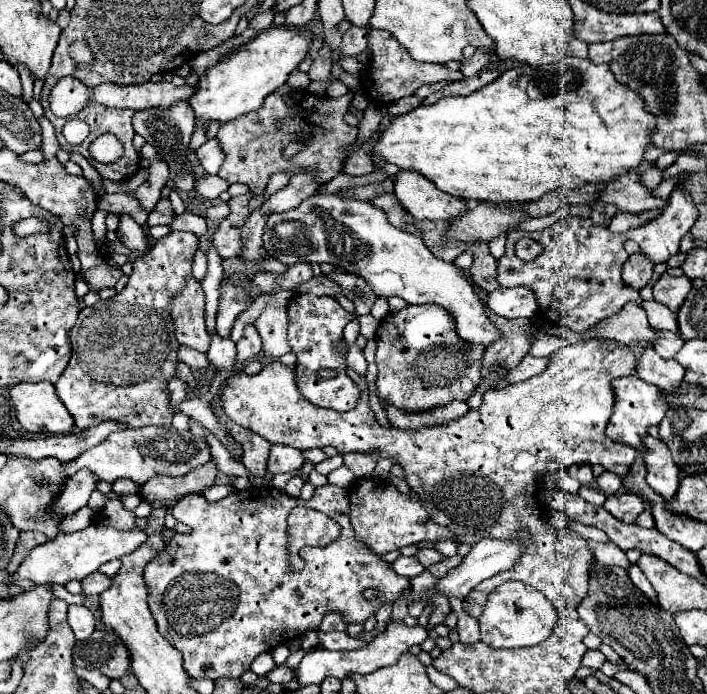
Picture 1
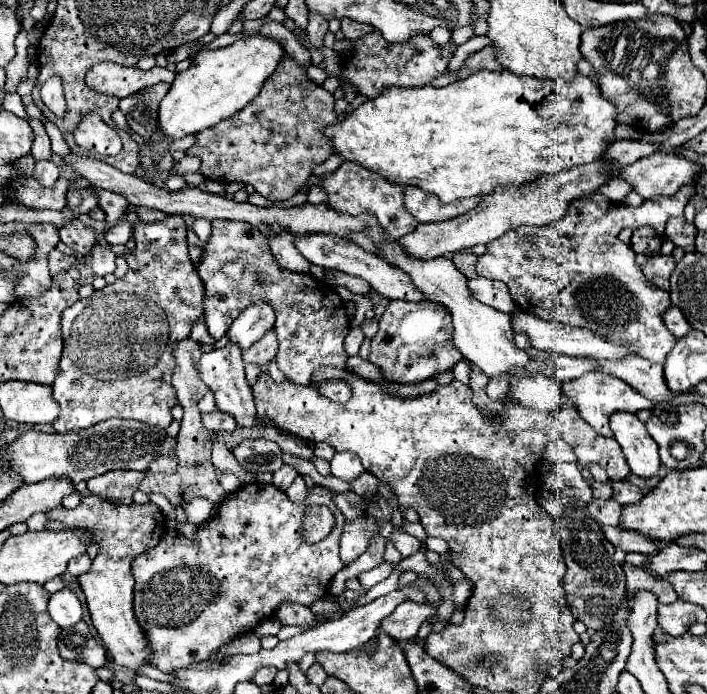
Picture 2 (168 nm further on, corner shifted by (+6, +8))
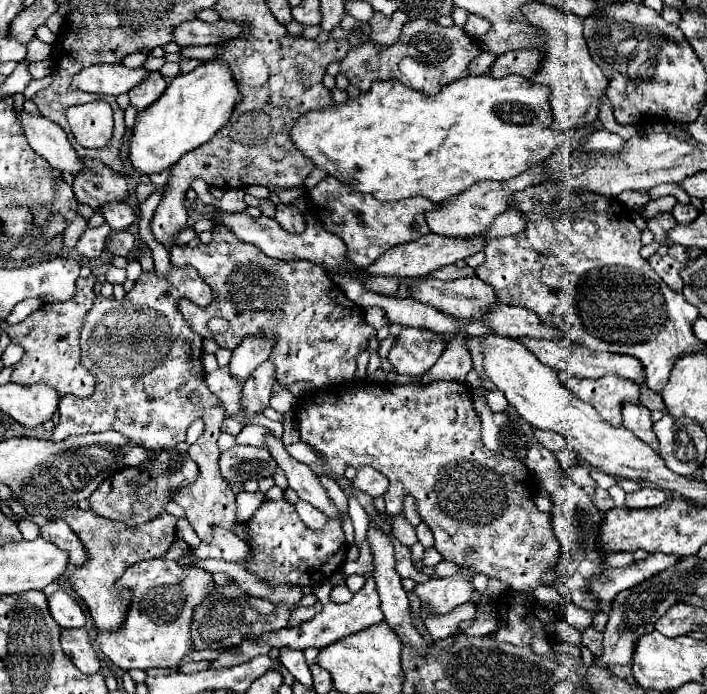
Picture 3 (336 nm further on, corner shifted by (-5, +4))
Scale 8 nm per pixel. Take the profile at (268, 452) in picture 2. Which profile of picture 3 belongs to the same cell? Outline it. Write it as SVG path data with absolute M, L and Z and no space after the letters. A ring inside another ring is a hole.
M235 445L221 453L219 467L223 471L223 477L233 487L243 485L247 479L263 479L263 477L273 477L277 471L275 459L265 447L241 447Z

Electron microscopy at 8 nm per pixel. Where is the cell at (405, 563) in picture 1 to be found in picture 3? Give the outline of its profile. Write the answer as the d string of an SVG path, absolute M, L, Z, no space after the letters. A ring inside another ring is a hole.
M365 539L365 543L361 543L359 553L361 553L361 555L359 555L359 559L357 559L355 563L345 563L345 565L343 565L343 571L345 571L345 573L361 573L361 575L367 577L363 589L357 591L351 601L347 601L347 603L333 603L326 590L326 588L332 587L326 585L326 581L314 585L313 593L321 602L321 605L323 605L321 613L317 613L313 619L301 623L299 627L281 629L281 631L275 631L275 633L267 633L267 635L263 635L263 637L257 639L257 641L247 639L247 641L243 641L239 647L235 647L237 653L223 653L219 659L215 659L215 661L213 661L213 667L219 669L219 667L227 667L227 665L237 665L237 663L249 661L249 659L257 657L259 653L265 655L271 647L279 647L279 649L281 649L281 647L291 647L291 649L319 647L319 649L321 649L321 647L325 647L325 645L331 645L331 643L339 641L339 639L347 637L347 635L353 635L353 633L357 633L357 631L361 631L361 629L365 629L365 627L369 627L369 625L373 625L373 623L381 623L381 621L383 621L383 611L379 609L379 593L377 593L375 577L373 577L373 553L371 553L371 545L367 543L367 539Z

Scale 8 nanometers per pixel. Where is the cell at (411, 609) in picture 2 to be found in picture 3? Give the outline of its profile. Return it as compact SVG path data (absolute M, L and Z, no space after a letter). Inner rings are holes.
M459 569L453 577L431 577L427 583L421 583L413 589L415 597L421 603L421 609L427 611L427 615L447 615L457 605L463 605L471 601L473 597L473 585L471 585L471 573L469 569Z

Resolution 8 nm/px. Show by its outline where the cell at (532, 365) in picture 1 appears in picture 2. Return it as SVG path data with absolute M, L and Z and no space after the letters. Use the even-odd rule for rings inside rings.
M504 377L502 379L492 379L486 385L486 393L492 401L502 401L506 397L506 391L508 391L508 381Z

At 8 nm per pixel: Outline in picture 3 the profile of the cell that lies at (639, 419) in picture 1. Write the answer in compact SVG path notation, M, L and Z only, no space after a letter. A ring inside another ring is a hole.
M607 375L601 379L581 379L569 377L565 387L575 393L575 397L593 405L595 411L611 425L621 425L623 403L639 405L639 385L623 381L621 377Z

